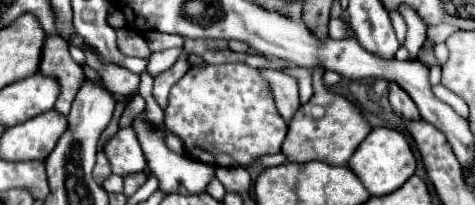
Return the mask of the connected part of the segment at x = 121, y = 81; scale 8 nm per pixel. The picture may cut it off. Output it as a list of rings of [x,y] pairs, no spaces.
[[[77,33],[71,35],[69,43],[75,45],[75,47],[79,47],[79,49],[85,53],[87,65],[99,73],[101,81],[109,87],[109,91],[113,91],[113,93],[117,93],[117,95],[129,95],[129,93],[135,93],[135,91],[139,89],[139,75],[135,75],[135,73],[131,73],[131,71],[127,71],[127,69],[123,69],[123,67],[119,67],[119,65],[107,63],[107,61],[95,51],[95,47],[87,45]]]

